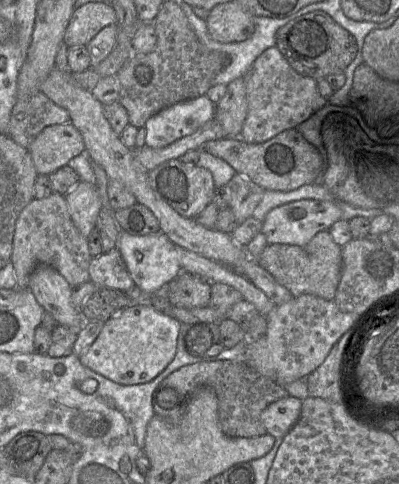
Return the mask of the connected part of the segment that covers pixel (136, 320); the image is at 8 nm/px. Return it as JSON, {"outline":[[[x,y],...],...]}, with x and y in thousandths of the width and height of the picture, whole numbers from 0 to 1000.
{"outline":[[[371,628],[326,630],[268,661],[228,715],[198,736],[201,748],[231,767],[306,795],[376,789],[436,742],[454,667],[388,640]]]}

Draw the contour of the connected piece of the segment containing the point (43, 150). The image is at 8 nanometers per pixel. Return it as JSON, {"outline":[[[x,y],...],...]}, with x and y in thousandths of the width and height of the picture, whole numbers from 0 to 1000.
{"outline":[[[175,252],[110,264],[68,308],[95,360],[123,362],[213,314],[198,269]]]}

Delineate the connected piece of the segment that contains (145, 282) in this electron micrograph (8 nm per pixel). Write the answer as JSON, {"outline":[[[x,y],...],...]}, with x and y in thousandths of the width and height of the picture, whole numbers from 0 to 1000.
{"outline":[[[298,475],[296,508],[318,558],[343,595],[366,610],[388,610],[434,583],[456,562],[441,508],[409,481],[368,483],[358,488],[328,486]]]}

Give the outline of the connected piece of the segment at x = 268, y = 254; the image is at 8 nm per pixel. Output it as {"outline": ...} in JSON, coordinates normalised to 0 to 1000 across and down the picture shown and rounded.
{"outline":[[[805,477],[759,508],[672,506],[644,535],[644,543],[727,601],[734,614],[779,607],[837,620],[857,556],[855,514],[857,510],[835,498],[825,477]]]}

